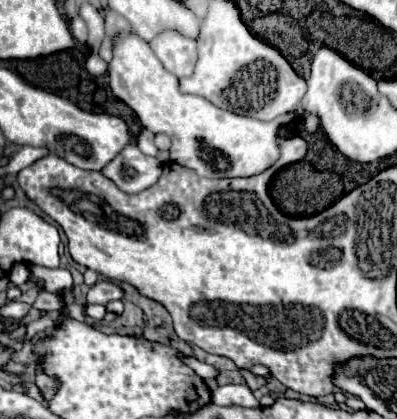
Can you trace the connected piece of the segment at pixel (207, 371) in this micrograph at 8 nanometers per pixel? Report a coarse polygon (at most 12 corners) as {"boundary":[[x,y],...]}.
{"boundary":[[181,356],[189,368],[201,378],[215,378],[217,368],[193,358]]}

